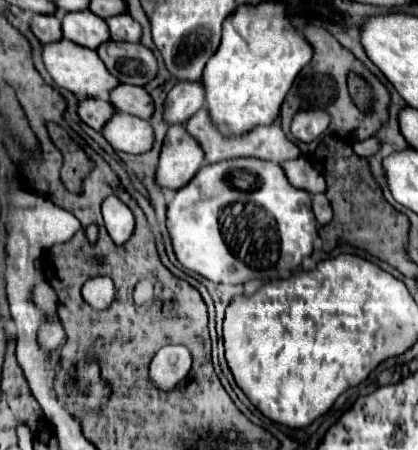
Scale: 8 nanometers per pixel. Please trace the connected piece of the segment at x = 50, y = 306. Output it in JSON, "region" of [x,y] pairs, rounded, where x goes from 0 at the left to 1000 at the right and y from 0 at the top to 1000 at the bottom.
{"region":[[[103,624],[84,638],[79,647],[79,673],[89,673],[89,682],[98,682],[112,696],[132,696],[136,691],[136,651],[127,647],[127,638]]]}

